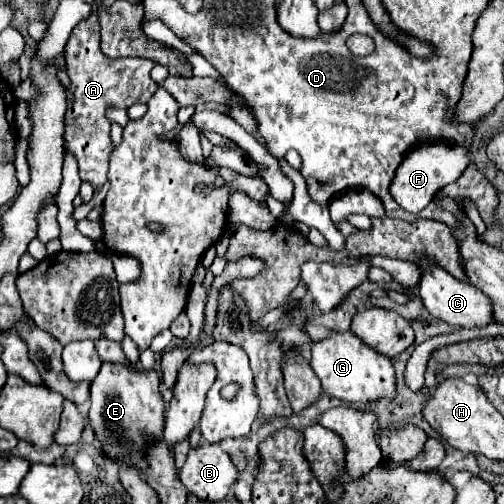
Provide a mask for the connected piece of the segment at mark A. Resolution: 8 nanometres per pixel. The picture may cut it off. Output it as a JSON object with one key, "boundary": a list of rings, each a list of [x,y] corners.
{"boundary":[[[92,4],[92,16],[74,26],[74,30],[70,34],[70,40],[66,44],[66,50],[64,50],[66,70],[68,70],[68,76],[70,76],[68,90],[72,94],[72,98],[68,98],[68,110],[66,110],[66,116],[64,116],[64,124],[66,124],[64,150],[66,150],[66,154],[76,158],[80,178],[84,182],[90,182],[94,186],[94,192],[98,192],[108,180],[106,172],[108,172],[108,156],[112,152],[112,142],[110,142],[110,120],[106,118],[106,110],[110,106],[130,108],[136,102],[146,102],[158,88],[158,84],[150,78],[150,70],[156,66],[156,62],[144,60],[144,58],[112,60],[112,58],[102,54],[102,50],[100,50],[100,26],[98,26],[98,18],[96,18],[96,8],[98,8],[98,4]]]}

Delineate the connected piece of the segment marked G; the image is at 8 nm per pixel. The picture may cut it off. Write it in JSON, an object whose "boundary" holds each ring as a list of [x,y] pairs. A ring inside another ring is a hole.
{"boundary":[[[334,332],[332,338],[312,346],[312,370],[322,382],[322,388],[342,402],[376,402],[396,398],[396,374],[392,360],[368,348],[352,332]]]}

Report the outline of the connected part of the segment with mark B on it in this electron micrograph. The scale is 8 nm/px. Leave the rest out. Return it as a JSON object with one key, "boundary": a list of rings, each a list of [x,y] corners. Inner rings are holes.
{"boundary":[[[202,442],[200,448],[188,452],[186,464],[180,468],[180,482],[198,500],[224,500],[236,480],[238,468],[218,444]]]}

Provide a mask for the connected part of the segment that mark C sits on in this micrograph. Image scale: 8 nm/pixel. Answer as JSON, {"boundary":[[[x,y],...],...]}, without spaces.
{"boundary":[[[418,262],[420,266],[424,266],[424,274],[420,278],[420,298],[426,306],[426,310],[450,324],[450,326],[460,326],[460,328],[478,328],[478,326],[488,326],[490,322],[494,322],[492,318],[492,304],[488,300],[488,296],[484,296],[484,292],[472,288],[472,284],[468,282],[460,282],[454,276],[450,276],[448,272],[444,272],[440,266],[436,266],[434,262]]]}

